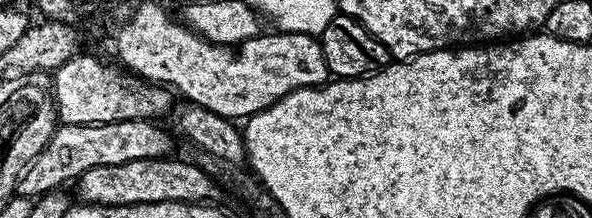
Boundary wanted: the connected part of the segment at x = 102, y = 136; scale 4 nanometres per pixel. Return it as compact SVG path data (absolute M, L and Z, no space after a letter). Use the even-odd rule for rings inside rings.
M150 119L137 121L117 121L99 125L64 125L59 124L52 139L36 155L34 162L24 170L18 179L17 196L31 199L50 193L53 189L62 189L66 184L77 182L84 171L92 167L132 163L132 159L156 159L170 157L170 137L161 129L161 124Z

